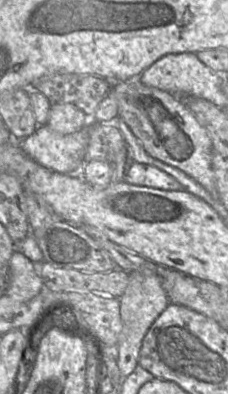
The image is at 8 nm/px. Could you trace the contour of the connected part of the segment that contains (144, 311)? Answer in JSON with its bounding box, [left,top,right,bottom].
[116,271,170,378]

